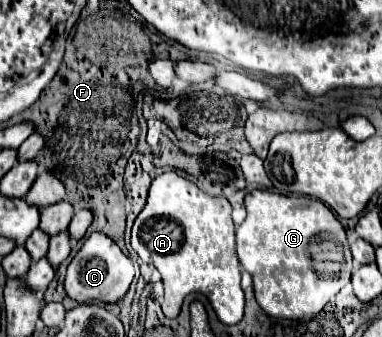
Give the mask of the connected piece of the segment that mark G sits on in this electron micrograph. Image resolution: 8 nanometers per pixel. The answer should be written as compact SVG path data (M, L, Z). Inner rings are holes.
M253 190L245 196L247 218L237 226L237 256L253 278L257 304L275 318L297 320L319 314L349 282L353 258L345 228L319 200Z

